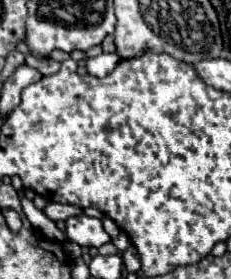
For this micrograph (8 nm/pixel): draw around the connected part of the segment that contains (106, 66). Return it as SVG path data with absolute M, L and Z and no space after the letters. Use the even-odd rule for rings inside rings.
M99 54L99 56L95 56L95 58L87 58L87 64L85 64L85 68L87 68L87 74L89 76L97 76L97 78L103 78L103 76L107 76L115 66L117 66L117 62L119 62L121 58L117 56L117 54Z

